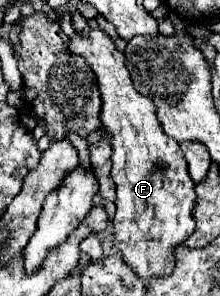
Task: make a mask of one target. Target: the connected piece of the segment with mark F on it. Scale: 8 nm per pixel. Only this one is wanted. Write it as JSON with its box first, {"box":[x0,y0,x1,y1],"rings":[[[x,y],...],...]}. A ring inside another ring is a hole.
{"box":[69,26,195,276],"rings":[[[97,26],[93,28],[91,38],[75,34],[69,38],[69,50],[87,60],[97,76],[103,100],[101,126],[111,138],[111,176],[117,184],[117,214],[113,218],[115,244],[137,276],[167,276],[173,270],[171,250],[195,230],[195,184],[187,172],[179,142],[163,132],[153,100],[135,90],[123,52],[117,50],[115,40],[107,32]]]}

